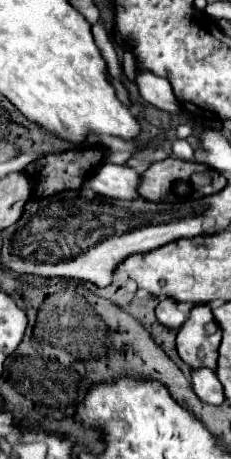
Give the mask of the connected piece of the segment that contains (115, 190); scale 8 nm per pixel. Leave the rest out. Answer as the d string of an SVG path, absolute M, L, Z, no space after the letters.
M101 165L93 177L87 179L85 187L103 197L111 199L137 199L135 197L135 181L139 173L127 165Z

